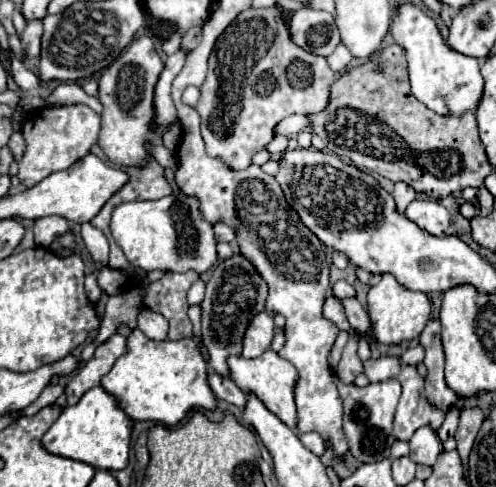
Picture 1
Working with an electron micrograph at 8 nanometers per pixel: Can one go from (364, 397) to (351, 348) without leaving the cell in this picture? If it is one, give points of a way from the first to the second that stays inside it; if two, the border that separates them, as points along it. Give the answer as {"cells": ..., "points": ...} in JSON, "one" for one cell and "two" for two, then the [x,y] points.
{"cells":"two","points":[[337,378],[341,379],[342,383],[353,383]]}

